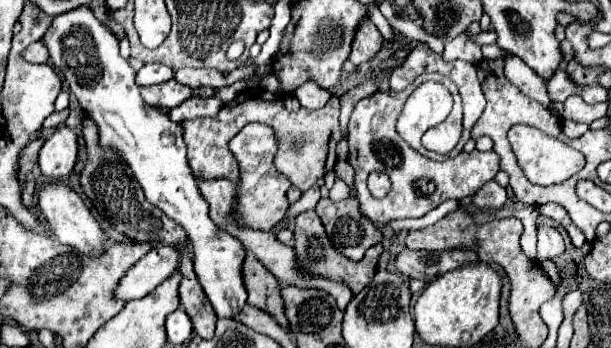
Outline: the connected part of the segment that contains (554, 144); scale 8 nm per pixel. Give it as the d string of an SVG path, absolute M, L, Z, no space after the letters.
M515 125L508 132L508 138L519 163L523 165L523 171L527 173L527 179L535 185L555 185L563 183L571 175L575 175L579 169L583 169L583 155L559 139L551 139L549 135L543 135L539 129L527 125Z

